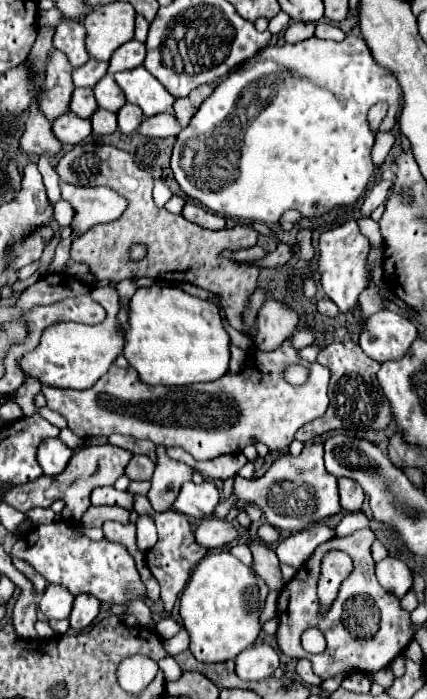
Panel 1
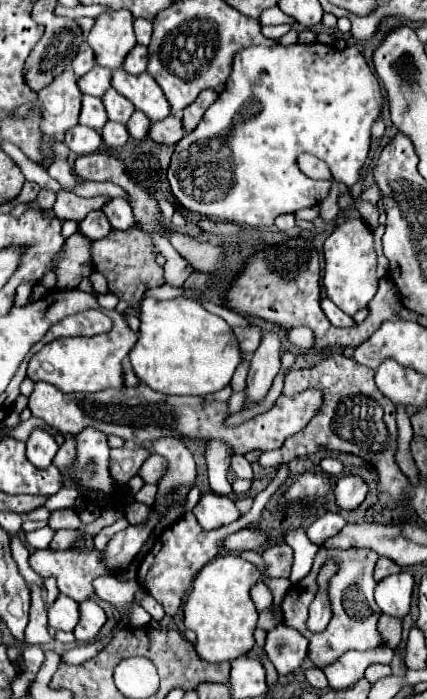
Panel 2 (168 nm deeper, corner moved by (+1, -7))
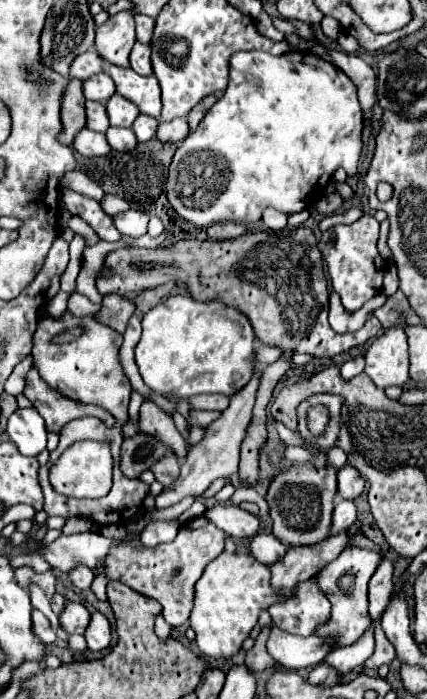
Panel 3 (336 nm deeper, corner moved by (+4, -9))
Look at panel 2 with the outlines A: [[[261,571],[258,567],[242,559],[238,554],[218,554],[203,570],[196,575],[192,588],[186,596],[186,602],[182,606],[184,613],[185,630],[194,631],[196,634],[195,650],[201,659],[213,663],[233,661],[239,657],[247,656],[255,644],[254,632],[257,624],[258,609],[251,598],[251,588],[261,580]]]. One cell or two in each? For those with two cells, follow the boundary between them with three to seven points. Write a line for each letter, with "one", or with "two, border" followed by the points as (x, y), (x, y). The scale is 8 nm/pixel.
A: one

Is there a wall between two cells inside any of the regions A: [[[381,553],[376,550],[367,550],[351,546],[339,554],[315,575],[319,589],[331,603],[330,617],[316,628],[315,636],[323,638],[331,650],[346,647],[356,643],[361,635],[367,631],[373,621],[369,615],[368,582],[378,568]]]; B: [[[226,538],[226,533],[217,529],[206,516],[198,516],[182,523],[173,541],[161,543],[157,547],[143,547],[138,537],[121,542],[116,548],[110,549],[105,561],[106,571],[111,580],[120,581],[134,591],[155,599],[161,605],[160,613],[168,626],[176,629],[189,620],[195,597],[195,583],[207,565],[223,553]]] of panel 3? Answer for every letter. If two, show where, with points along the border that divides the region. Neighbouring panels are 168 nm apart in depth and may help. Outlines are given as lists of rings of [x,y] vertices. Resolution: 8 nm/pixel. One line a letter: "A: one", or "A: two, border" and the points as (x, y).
A: one
B: one

